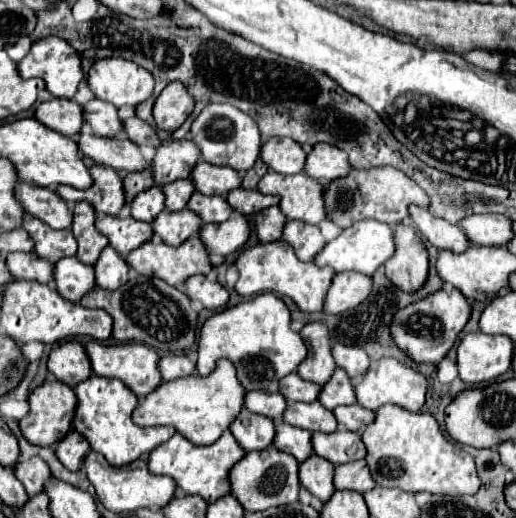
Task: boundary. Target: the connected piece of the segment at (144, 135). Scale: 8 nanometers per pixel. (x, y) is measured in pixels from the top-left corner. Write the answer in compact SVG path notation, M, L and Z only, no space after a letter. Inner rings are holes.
M128 118L124 120L124 132L126 136L136 142L136 144L148 144L148 146L160 146L160 140L156 136L156 132L146 124L142 122L140 118Z

